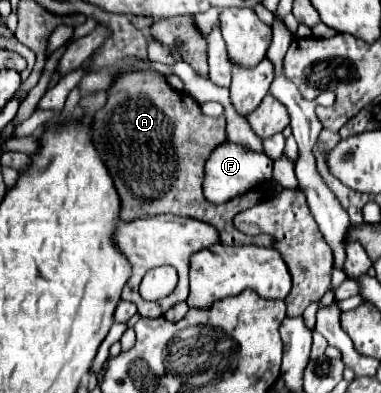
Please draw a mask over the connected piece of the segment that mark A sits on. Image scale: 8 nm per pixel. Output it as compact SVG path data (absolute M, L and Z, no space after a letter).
M154 69L122 73L108 91L108 103L94 115L92 121L94 145L110 169L122 201L120 217L124 221L134 221L144 215L174 213L214 225L224 245L274 247L274 237L244 235L232 225L232 217L236 213L266 199L260 187L222 205L210 203L202 193L204 161L218 145L216 135L204 137L204 127L220 127L224 123L224 117L214 119L204 115L196 99L172 89Z

